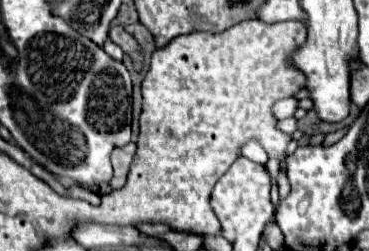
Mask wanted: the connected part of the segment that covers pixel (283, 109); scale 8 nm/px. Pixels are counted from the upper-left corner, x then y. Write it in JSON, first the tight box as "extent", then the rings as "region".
{"extent":[275,98,299,120],"region":[[[285,98],[285,100],[275,104],[275,118],[279,118],[279,120],[289,118],[289,116],[295,114],[297,108],[299,108],[299,100],[297,98]]]}

